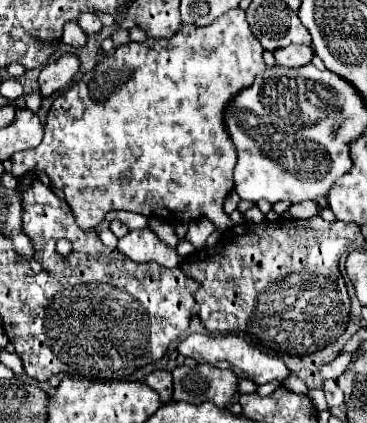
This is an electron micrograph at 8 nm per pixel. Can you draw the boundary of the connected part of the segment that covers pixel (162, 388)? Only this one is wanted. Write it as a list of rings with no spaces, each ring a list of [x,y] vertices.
[[[154,370],[152,374],[148,374],[144,378],[144,384],[148,388],[156,390],[162,402],[170,402],[170,382],[172,382],[172,378],[170,378],[168,370]]]

